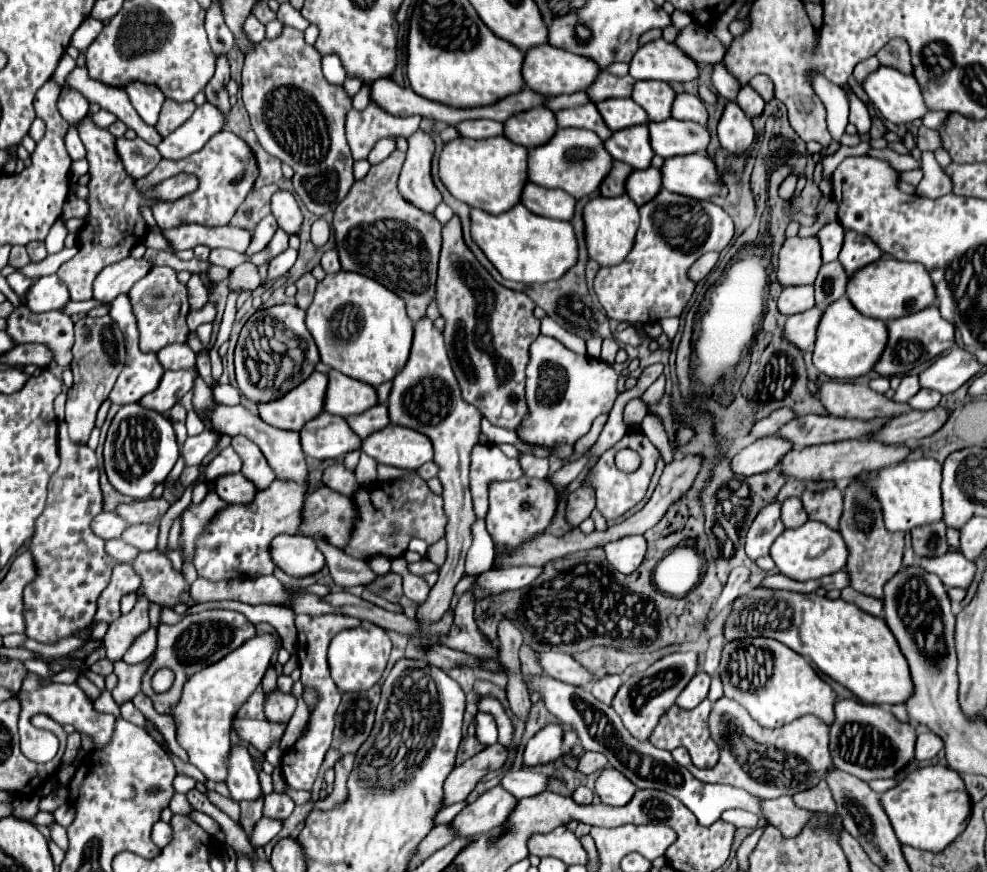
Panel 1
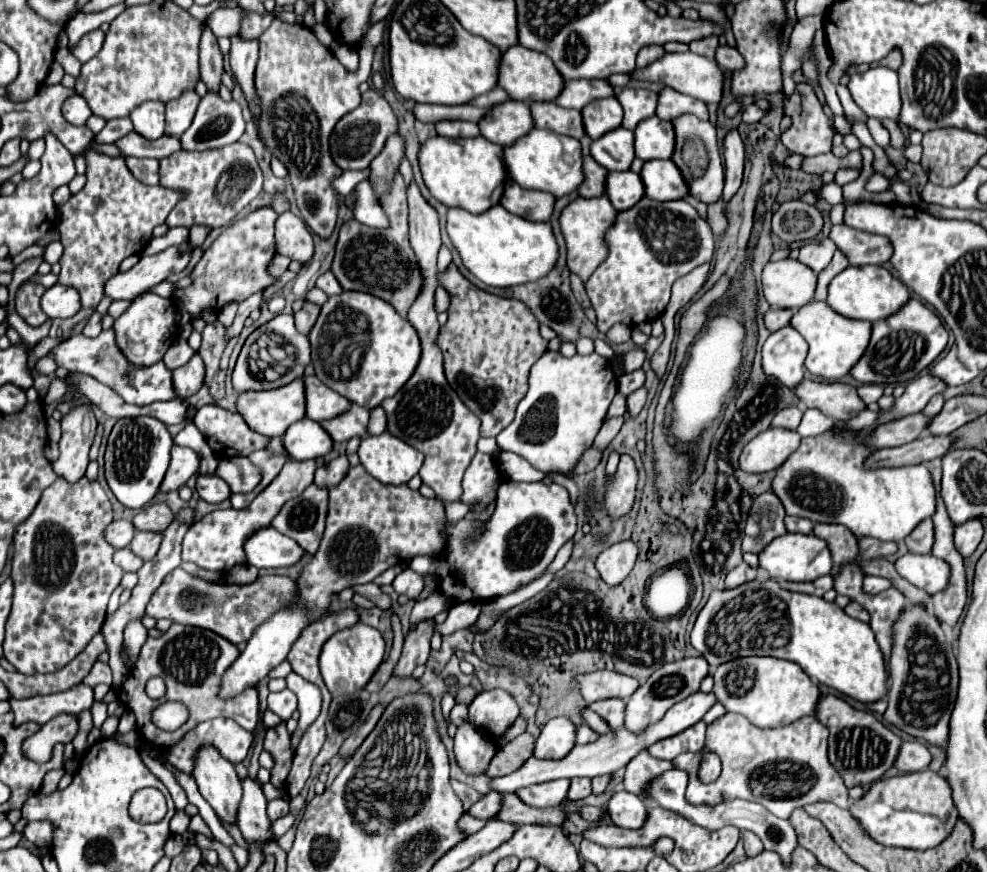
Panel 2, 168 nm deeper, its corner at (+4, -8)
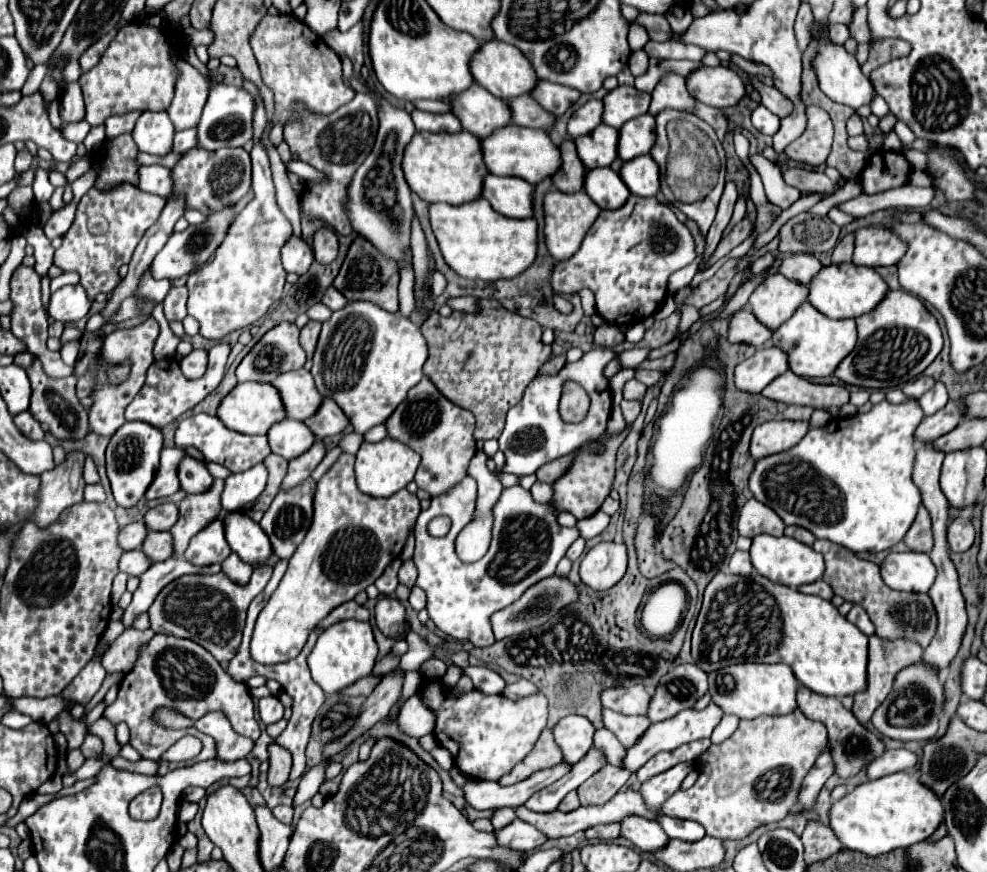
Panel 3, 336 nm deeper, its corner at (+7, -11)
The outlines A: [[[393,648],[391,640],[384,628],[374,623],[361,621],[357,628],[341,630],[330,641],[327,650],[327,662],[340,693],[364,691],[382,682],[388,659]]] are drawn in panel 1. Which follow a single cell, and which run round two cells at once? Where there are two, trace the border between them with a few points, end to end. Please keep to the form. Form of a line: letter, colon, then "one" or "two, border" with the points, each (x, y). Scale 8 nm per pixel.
A: one

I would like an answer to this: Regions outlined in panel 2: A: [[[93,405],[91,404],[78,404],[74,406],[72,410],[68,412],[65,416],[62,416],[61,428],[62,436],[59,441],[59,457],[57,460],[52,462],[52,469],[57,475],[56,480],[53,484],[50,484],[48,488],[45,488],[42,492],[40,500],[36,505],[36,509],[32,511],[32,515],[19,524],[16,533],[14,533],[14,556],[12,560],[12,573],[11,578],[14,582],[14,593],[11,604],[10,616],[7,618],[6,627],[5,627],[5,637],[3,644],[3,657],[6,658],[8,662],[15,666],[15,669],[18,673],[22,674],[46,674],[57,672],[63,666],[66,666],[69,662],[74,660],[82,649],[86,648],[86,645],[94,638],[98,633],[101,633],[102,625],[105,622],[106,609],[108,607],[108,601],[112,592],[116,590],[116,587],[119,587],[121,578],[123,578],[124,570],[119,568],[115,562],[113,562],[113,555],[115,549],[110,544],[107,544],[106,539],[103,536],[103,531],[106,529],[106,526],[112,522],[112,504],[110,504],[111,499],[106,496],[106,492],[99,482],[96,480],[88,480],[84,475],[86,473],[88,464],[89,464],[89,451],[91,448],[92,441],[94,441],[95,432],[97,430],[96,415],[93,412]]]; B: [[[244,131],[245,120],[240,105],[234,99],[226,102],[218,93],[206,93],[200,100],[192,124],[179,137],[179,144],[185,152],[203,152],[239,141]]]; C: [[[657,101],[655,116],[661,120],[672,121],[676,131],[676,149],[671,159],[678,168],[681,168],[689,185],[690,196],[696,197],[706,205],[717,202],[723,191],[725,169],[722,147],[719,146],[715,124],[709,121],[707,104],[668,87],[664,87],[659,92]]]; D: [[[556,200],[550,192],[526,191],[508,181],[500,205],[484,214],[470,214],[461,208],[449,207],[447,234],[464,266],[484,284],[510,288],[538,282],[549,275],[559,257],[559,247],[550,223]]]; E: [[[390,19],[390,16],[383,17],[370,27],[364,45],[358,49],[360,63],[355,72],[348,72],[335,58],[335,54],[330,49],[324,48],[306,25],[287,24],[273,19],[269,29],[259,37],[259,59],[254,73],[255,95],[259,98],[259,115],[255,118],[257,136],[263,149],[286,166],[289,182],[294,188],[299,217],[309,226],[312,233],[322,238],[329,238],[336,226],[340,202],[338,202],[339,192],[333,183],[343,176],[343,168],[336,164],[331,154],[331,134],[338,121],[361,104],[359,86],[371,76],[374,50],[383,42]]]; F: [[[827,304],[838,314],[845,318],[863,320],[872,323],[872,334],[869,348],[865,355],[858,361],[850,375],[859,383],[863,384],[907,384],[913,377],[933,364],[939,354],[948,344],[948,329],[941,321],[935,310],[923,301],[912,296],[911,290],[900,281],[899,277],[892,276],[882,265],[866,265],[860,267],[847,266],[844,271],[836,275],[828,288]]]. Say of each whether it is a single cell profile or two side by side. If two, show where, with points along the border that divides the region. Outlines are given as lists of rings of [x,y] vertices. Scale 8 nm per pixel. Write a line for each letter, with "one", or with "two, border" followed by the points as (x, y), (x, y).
A: two, border (83, 475), (73, 482), (70, 482), (61, 475), (57, 476)
B: one
C: two, border (670, 120), (690, 113), (708, 121)
D: two, border (500, 205), (503, 205), (509, 211), (524, 219), (539, 222), (549, 221)
E: one
F: two, border (912, 296), (899, 310), (884, 319), (878, 319), (872, 323)

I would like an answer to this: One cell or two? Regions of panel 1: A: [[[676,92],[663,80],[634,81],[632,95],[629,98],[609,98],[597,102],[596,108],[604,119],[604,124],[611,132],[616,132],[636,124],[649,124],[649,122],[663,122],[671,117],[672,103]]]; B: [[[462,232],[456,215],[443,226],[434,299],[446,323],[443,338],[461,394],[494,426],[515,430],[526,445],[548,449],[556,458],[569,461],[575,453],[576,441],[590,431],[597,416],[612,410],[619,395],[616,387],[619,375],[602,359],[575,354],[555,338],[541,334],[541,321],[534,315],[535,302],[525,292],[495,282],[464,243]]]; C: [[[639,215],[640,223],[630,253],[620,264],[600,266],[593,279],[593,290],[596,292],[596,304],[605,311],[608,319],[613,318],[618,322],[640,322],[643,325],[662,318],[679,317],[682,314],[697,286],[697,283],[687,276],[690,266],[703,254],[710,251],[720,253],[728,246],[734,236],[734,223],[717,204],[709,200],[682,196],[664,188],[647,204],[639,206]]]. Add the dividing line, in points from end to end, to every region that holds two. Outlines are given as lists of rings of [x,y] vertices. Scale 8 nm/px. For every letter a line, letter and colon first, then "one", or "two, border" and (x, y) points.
A: two, border (631, 96), (645, 112), (649, 121)
B: two, border (540, 333), (533, 340), (528, 350), (529, 359), (524, 370), (526, 413), (515, 430)
C: one

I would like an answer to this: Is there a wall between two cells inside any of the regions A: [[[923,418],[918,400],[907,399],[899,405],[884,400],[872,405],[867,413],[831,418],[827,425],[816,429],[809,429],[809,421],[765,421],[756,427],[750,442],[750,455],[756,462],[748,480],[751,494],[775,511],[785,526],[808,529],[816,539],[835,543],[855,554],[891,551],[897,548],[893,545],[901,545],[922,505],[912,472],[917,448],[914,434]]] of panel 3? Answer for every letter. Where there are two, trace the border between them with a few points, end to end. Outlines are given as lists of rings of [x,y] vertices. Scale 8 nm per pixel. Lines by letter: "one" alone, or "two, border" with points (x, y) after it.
A: two, border (810, 429), (789, 448), (767, 454), (756, 462)

